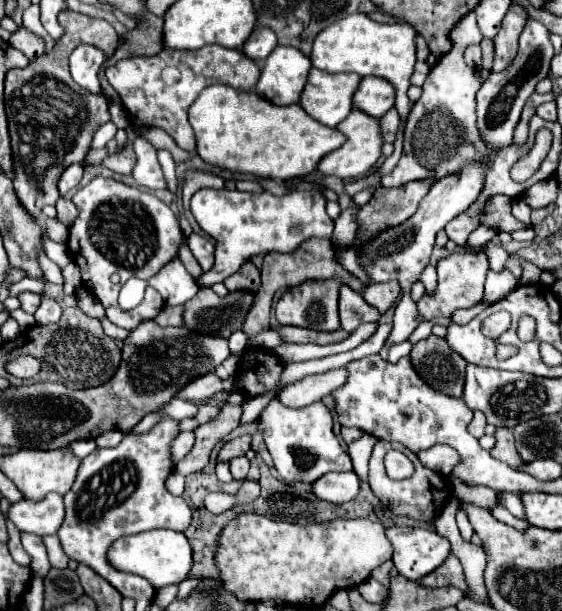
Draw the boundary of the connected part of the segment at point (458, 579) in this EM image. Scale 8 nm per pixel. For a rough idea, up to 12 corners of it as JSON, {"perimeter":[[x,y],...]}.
{"perimeter":[[448,556],[420,580],[424,586],[456,586],[466,592],[462,564]]}

